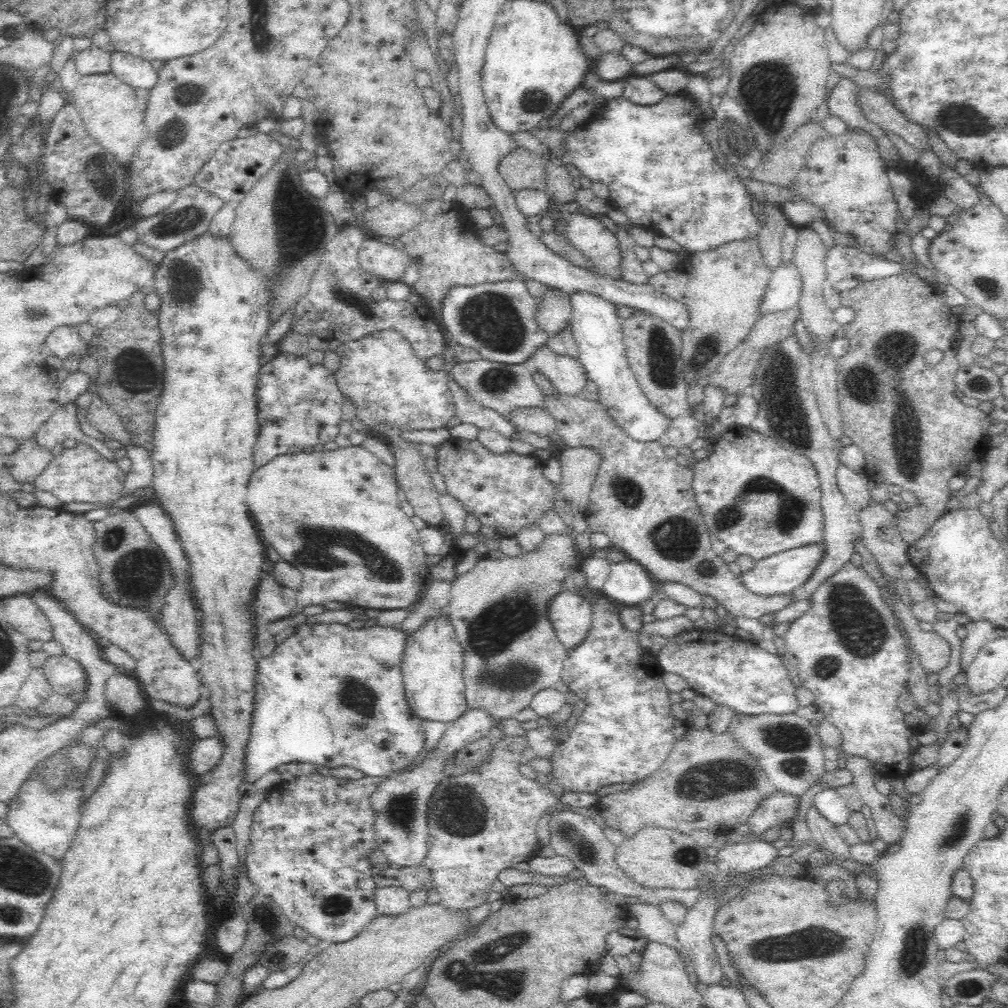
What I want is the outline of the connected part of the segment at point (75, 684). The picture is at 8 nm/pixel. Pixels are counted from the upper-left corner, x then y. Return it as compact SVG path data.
M64 654L49 657L41 669L52 685L53 693L71 695L75 692L84 692L86 688L84 669L78 661Z

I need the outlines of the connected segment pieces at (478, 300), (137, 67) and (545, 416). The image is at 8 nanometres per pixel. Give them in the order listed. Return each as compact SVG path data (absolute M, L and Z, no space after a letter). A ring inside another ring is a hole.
M520 279L514 280L496 280L496 282L482 282L482 284L468 284L468 286L462 286L461 284L452 284L446 292L444 292L444 298L441 301L440 319L439 324L446 333L449 334L449 338L452 340L452 344L458 344L464 346L464 348L473 348L476 352L481 354L482 359L491 360L492 362L499 362L504 364L527 364L532 358L535 350L542 348L547 344L549 334L539 327L536 322L535 314L539 311L539 299L530 295L526 288L526 281Z
M114 51L111 53L110 69L120 80L130 84L132 88L154 88L158 82L158 72L148 60L138 58L127 52Z
M542 407L519 408L511 412L516 427L543 438L555 438L558 421Z

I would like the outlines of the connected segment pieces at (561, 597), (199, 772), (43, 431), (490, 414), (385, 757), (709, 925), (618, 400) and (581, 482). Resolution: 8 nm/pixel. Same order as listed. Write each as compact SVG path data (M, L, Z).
M567 588L548 602L548 619L554 627L556 637L568 650L578 646L586 638L592 617L591 601Z
M220 736L200 739L195 737L189 748L190 757L187 766L195 777L203 779L208 776L213 768L218 766L224 754L224 743Z
M74 403L58 406L46 425L41 427L35 434L38 447L41 450L54 453L56 448L60 448L65 440L74 439L77 440L77 443L86 444L92 449L100 451L100 456L104 459L116 461L115 454L108 450L104 444L82 432L77 420L77 409Z
M445 363L444 374L446 374L446 382L449 391L452 393L453 402L455 403L455 417L464 424L472 424L479 430L492 430L500 433L506 438L511 438L515 432L513 424L505 420L496 411L484 408L477 403L453 378L449 377L447 372L450 370L451 364Z
M303 622L294 627L294 634L290 634L286 640L277 643L272 655L266 661L256 662L256 676L254 678L254 691L252 705L252 722L250 722L250 736L246 748L244 748L244 778L242 783L253 783L262 778L264 774L276 769L280 764L289 762L309 762L314 766L336 768L348 766L361 770L370 777L388 778L398 772L403 772L407 766L416 766L416 757L425 748L426 733L422 726L422 719L412 714L405 696L405 684L401 669L404 649L410 634L397 626L366 626L353 628L337 622Z
M708 893L692 910L687 910L684 924L676 928L677 940L692 960L698 981L706 985L720 983L725 978L711 938L718 902L719 896Z
M585 290L572 292L568 297L572 307L570 329L578 349L577 361L585 368L587 378L598 385L599 402L632 439L658 441L674 419L666 417L648 400L630 370L618 305Z
M587 447L564 448L555 457L562 463L560 493L576 511L584 514L602 464L602 453Z

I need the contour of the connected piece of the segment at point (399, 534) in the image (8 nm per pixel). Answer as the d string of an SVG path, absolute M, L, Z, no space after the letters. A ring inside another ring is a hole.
M348 446L345 449L328 450L316 449L310 452L298 452L292 455L281 455L272 458L267 464L260 468L254 468L248 482L247 496L242 504L252 517L254 526L260 535L260 540L265 546L272 546L280 558L291 566L294 566L302 575L302 584L295 594L295 613L309 605L326 604L335 600L344 602L350 606L356 606L359 611L368 608L378 608L378 610L396 610L396 608L408 608L420 590L422 584L426 584L429 577L429 566L426 563L428 555L424 553L419 538L419 530L410 519L410 515L404 510L404 505L399 500L399 486L395 473L380 458L371 454L368 450L361 449L361 446Z

